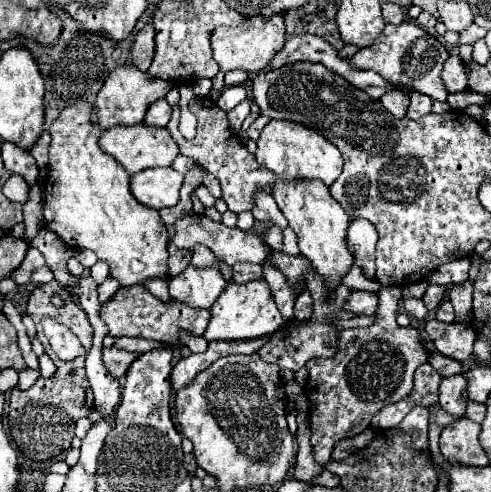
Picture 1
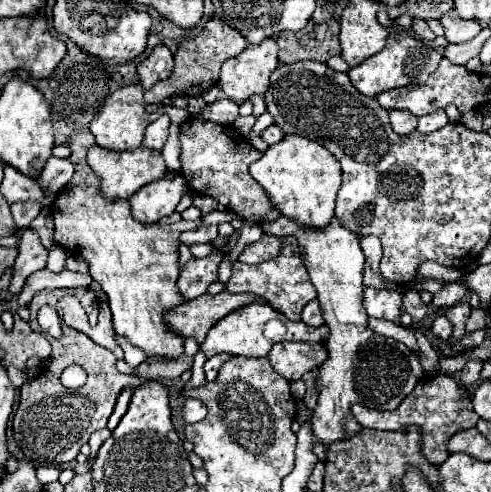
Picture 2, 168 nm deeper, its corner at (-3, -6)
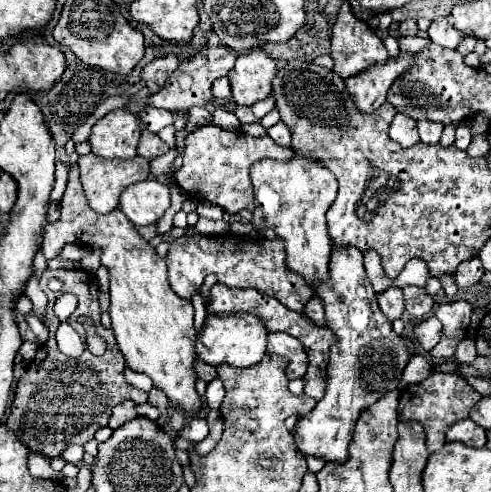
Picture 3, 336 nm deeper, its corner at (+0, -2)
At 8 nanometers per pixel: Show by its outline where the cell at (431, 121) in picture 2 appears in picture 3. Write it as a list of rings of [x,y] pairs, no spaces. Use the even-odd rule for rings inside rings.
[[[417,122],[417,128],[419,128],[419,136],[421,136],[421,142],[425,144],[437,144],[439,138],[441,138],[441,132],[443,132],[443,124],[437,124],[437,122]]]

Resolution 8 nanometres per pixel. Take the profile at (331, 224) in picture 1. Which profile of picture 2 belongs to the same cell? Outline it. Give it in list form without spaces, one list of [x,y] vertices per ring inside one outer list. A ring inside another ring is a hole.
[[[286,216],[260,224],[260,228],[268,236],[282,238],[292,234],[298,238],[304,266],[308,268],[310,280],[318,290],[322,314],[330,328],[330,336],[326,340],[328,360],[318,368],[320,400],[314,408],[312,430],[314,436],[326,446],[336,440],[348,440],[362,430],[362,426],[352,418],[352,404],[394,410],[404,396],[412,392],[412,388],[424,376],[424,370],[418,358],[404,344],[378,336],[368,328],[368,314],[362,306],[364,254],[356,234],[348,232],[336,218],[324,230],[300,228],[300,224],[292,224]]]

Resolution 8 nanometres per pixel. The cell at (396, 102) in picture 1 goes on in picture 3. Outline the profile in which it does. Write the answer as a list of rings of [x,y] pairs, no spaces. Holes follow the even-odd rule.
[[[397,114],[389,126],[389,136],[399,142],[401,146],[413,146],[419,142],[419,134],[417,134],[417,124],[413,118],[405,116],[405,114]]]

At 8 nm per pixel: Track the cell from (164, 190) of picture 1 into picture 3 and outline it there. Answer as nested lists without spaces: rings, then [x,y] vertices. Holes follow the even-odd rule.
[[[157,180],[137,182],[121,194],[119,208],[135,226],[155,224],[169,208],[169,190]]]

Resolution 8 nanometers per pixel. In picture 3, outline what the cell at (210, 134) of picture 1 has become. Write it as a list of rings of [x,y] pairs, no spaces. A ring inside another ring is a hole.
[[[205,124],[195,128],[187,138],[187,148],[183,156],[183,166],[175,172],[175,182],[189,194],[201,202],[211,202],[221,206],[229,214],[237,214],[239,210],[255,208],[253,186],[249,178],[249,166],[261,158],[277,158],[289,160],[293,156],[291,148],[279,146],[269,136],[253,138],[241,130],[223,130],[215,124]]]

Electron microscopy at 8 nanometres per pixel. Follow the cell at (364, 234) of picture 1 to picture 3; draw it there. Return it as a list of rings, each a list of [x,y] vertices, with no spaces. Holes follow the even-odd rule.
[[[371,250],[365,252],[365,270],[367,270],[367,276],[369,276],[375,292],[383,292],[389,286],[393,286],[393,280],[387,278],[387,274],[381,268],[381,258],[377,256],[377,252],[371,252]]]

